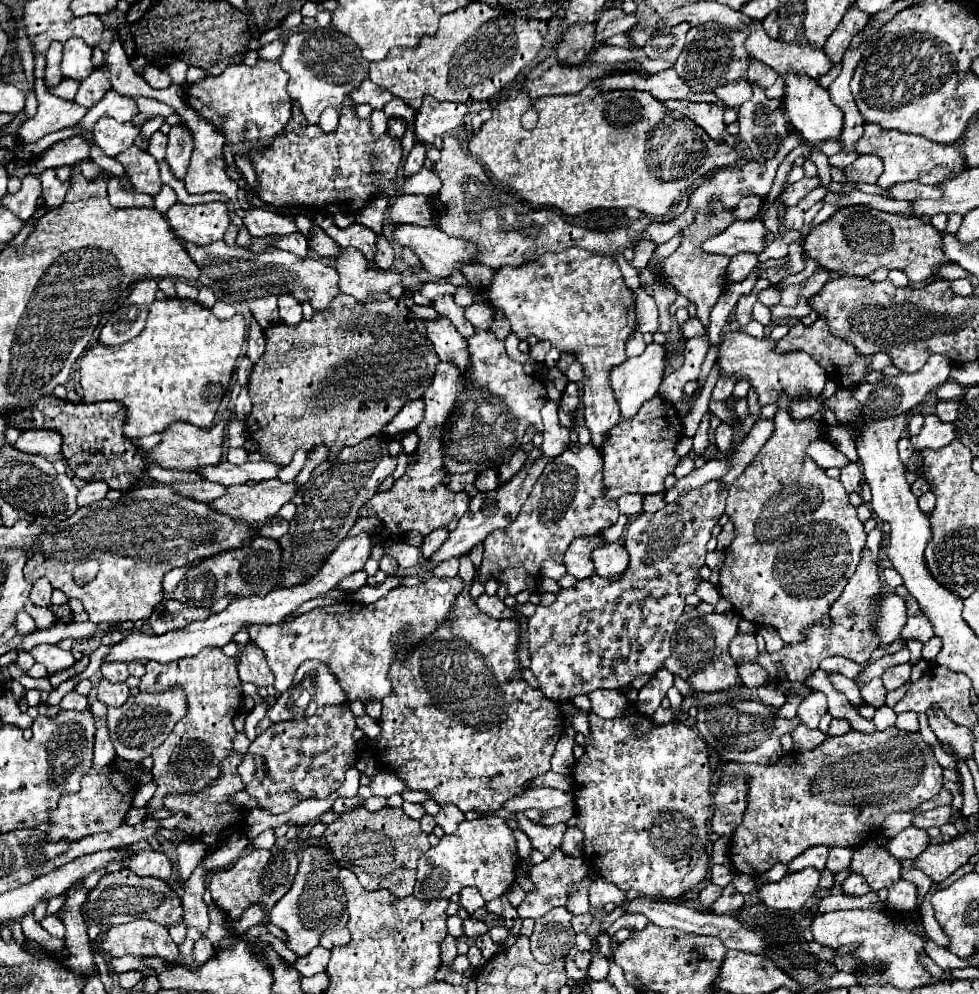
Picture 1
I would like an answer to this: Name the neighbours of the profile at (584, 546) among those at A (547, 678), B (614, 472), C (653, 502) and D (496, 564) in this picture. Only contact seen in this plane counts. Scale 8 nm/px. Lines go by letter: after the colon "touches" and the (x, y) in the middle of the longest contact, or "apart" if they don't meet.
A: touches (585, 577)
B: apart
C: apart
D: touches (576, 538)

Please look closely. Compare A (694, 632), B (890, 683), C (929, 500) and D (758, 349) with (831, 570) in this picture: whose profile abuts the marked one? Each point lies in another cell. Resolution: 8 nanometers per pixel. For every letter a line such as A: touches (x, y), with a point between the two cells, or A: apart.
A: touches (736, 612)
B: apart
C: apart
D: touches (785, 394)

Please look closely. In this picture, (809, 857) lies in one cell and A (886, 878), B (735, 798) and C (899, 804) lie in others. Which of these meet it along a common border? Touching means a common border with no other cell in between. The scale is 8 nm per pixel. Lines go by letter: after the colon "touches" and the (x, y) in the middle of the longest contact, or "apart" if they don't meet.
A: apart
B: apart
C: touches (806, 849)

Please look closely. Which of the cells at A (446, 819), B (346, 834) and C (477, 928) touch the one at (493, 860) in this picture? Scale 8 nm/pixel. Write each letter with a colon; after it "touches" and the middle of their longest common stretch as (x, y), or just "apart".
A: touches (456, 828)
B: touches (417, 867)
C: apart

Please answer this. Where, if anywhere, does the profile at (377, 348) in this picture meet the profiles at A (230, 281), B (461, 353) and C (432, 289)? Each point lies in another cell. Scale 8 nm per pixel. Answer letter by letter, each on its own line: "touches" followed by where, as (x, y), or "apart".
A: touches (329, 304)
B: touches (433, 347)
C: apart

